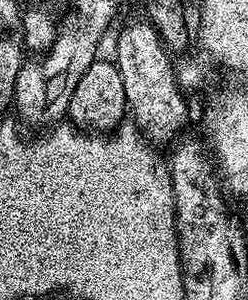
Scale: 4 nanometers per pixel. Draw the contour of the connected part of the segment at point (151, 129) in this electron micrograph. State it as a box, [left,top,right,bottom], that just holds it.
[113,19,187,147]

